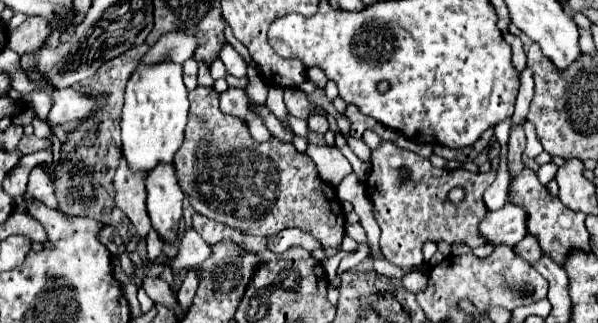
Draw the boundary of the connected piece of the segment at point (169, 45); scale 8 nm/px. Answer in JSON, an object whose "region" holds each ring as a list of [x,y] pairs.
{"region":[[[173,30],[173,32],[165,32],[151,48],[149,52],[143,56],[145,62],[163,62],[165,58],[183,64],[185,60],[193,58],[193,54],[197,52],[197,38],[193,38],[191,34],[185,34],[183,30]]]}

